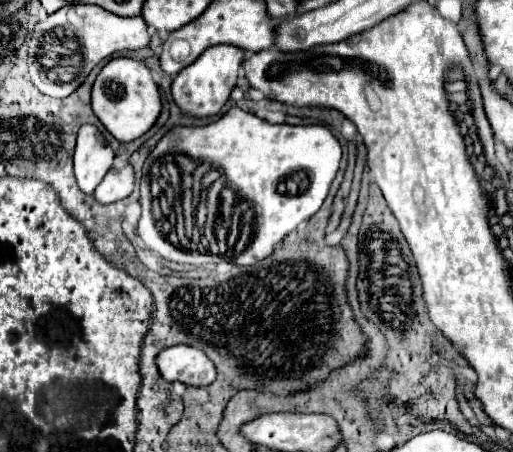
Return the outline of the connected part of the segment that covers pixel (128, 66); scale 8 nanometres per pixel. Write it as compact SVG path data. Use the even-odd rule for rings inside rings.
M118 57L112 59L96 77L96 83L92 87L92 109L102 125L118 141L128 143L152 129L162 111L162 97L150 69L142 61Z

